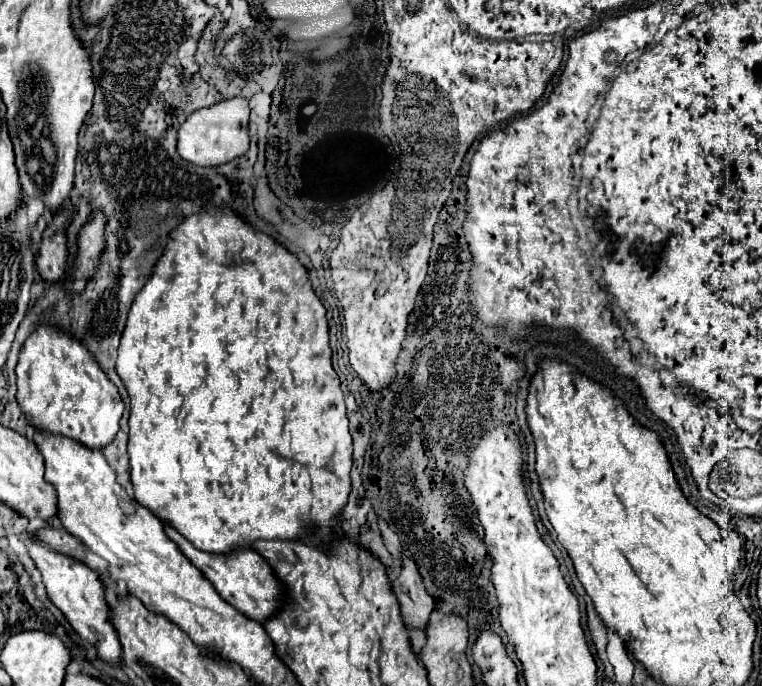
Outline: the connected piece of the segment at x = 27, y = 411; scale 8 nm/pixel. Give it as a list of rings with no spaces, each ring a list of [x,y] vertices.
[[[37,328],[23,344],[15,374],[17,402],[33,428],[67,436],[91,450],[103,450],[115,440],[125,406],[115,384],[73,336],[57,328]]]

